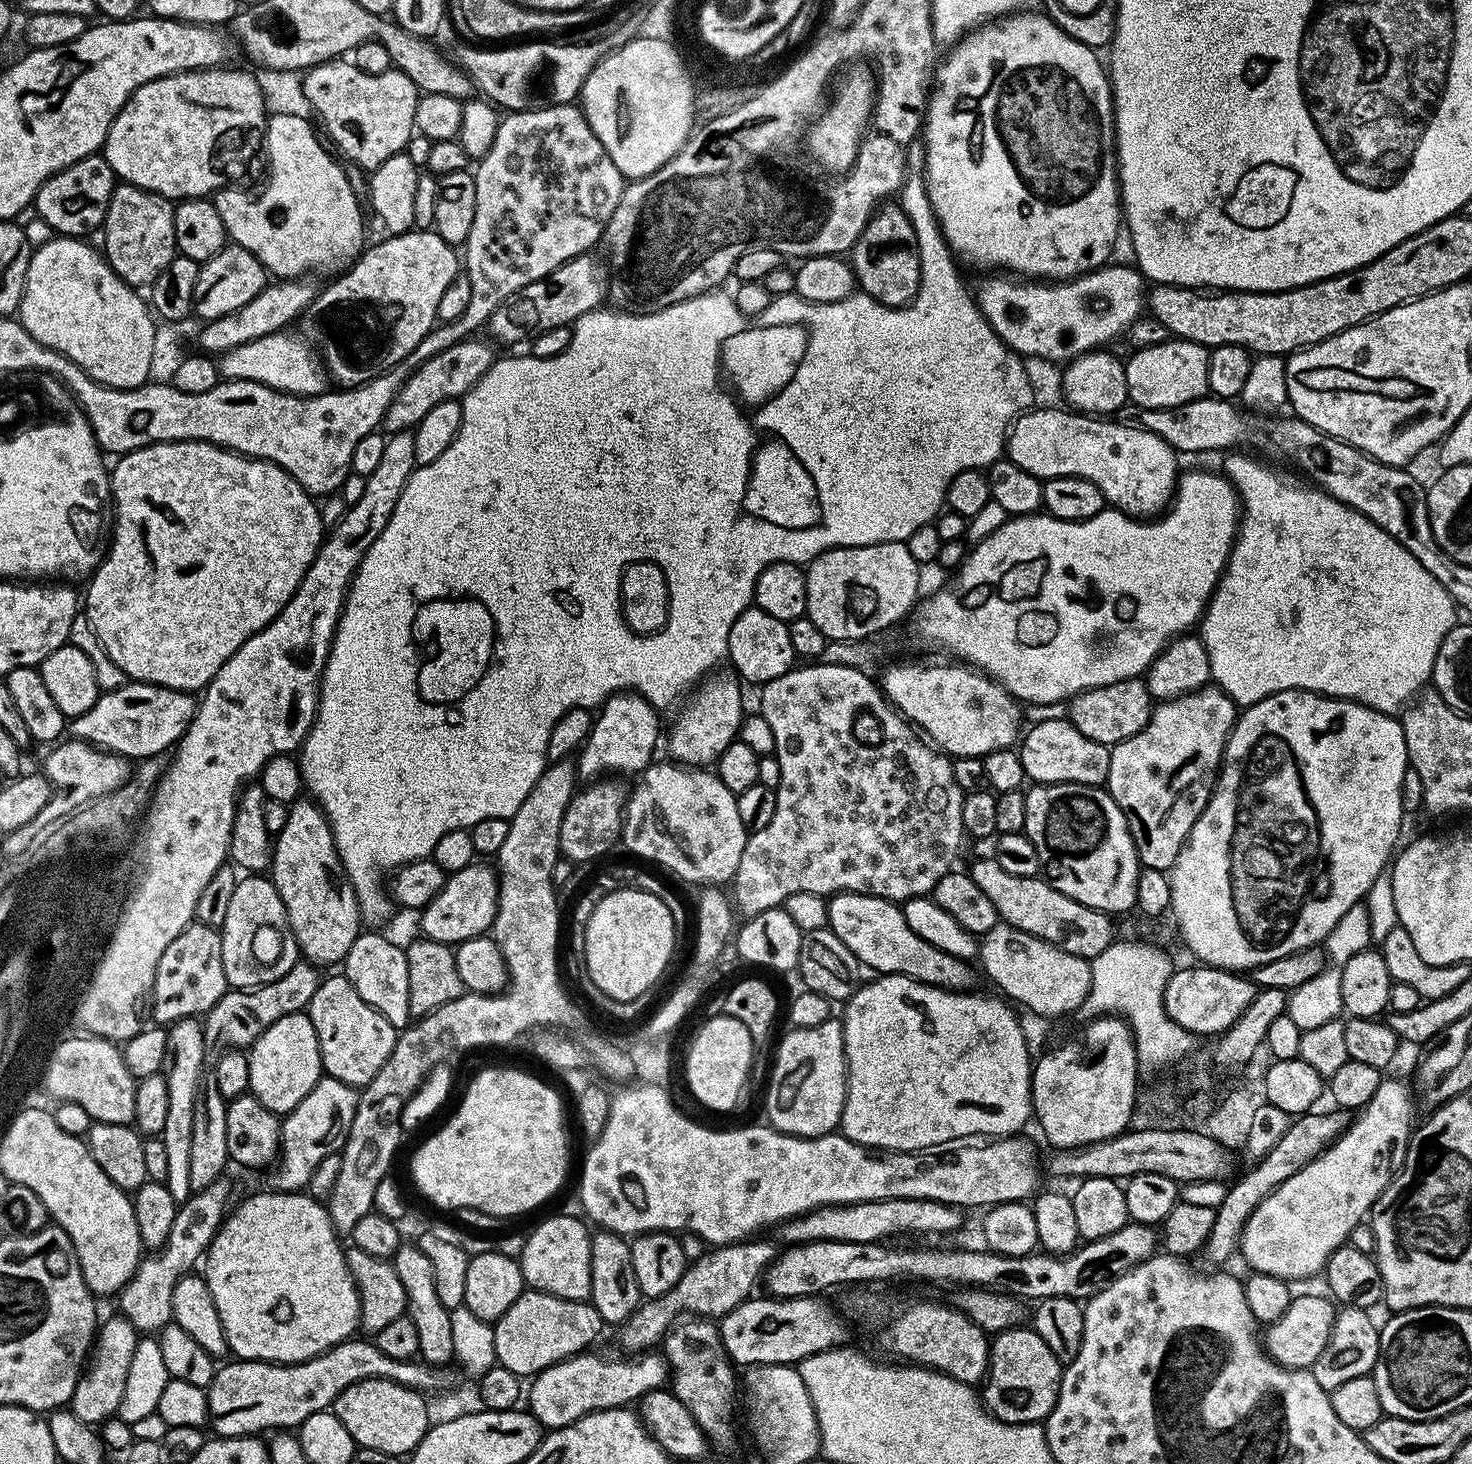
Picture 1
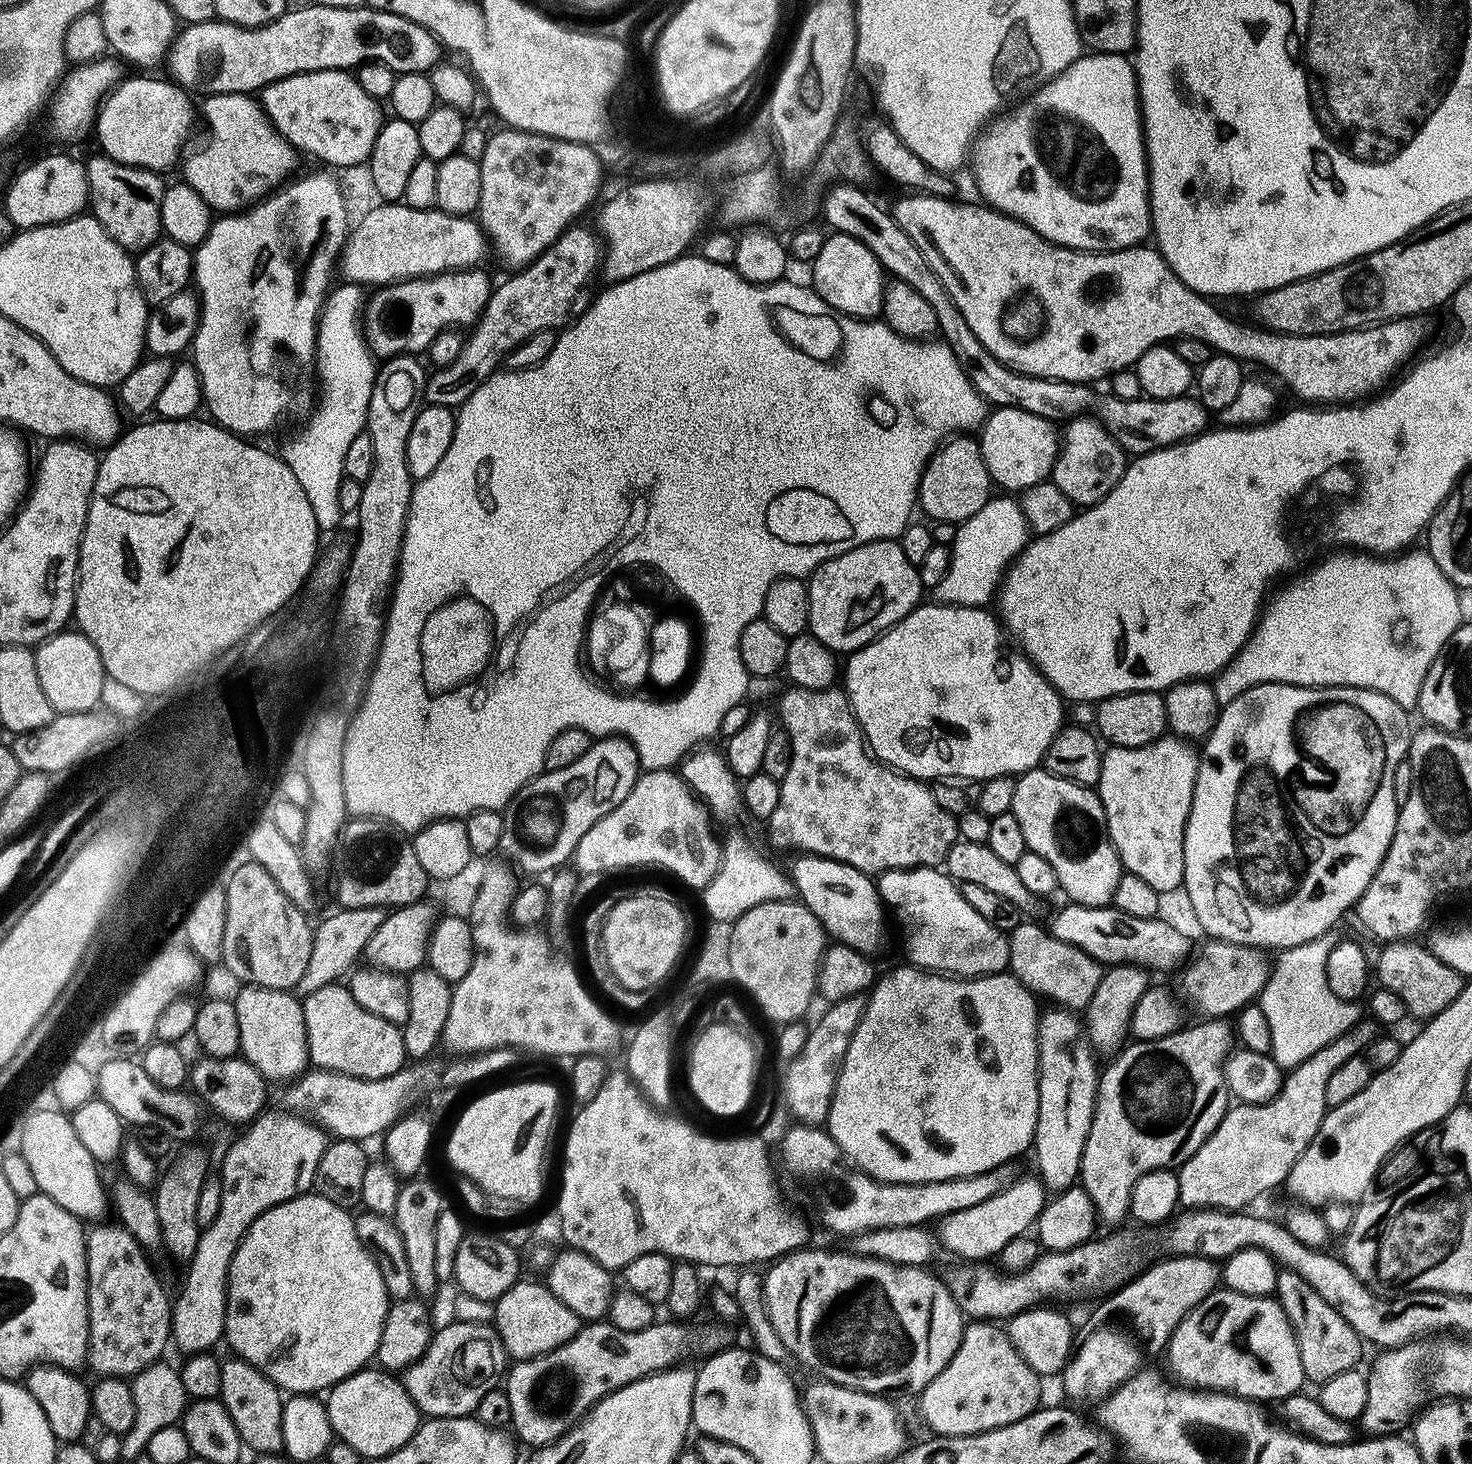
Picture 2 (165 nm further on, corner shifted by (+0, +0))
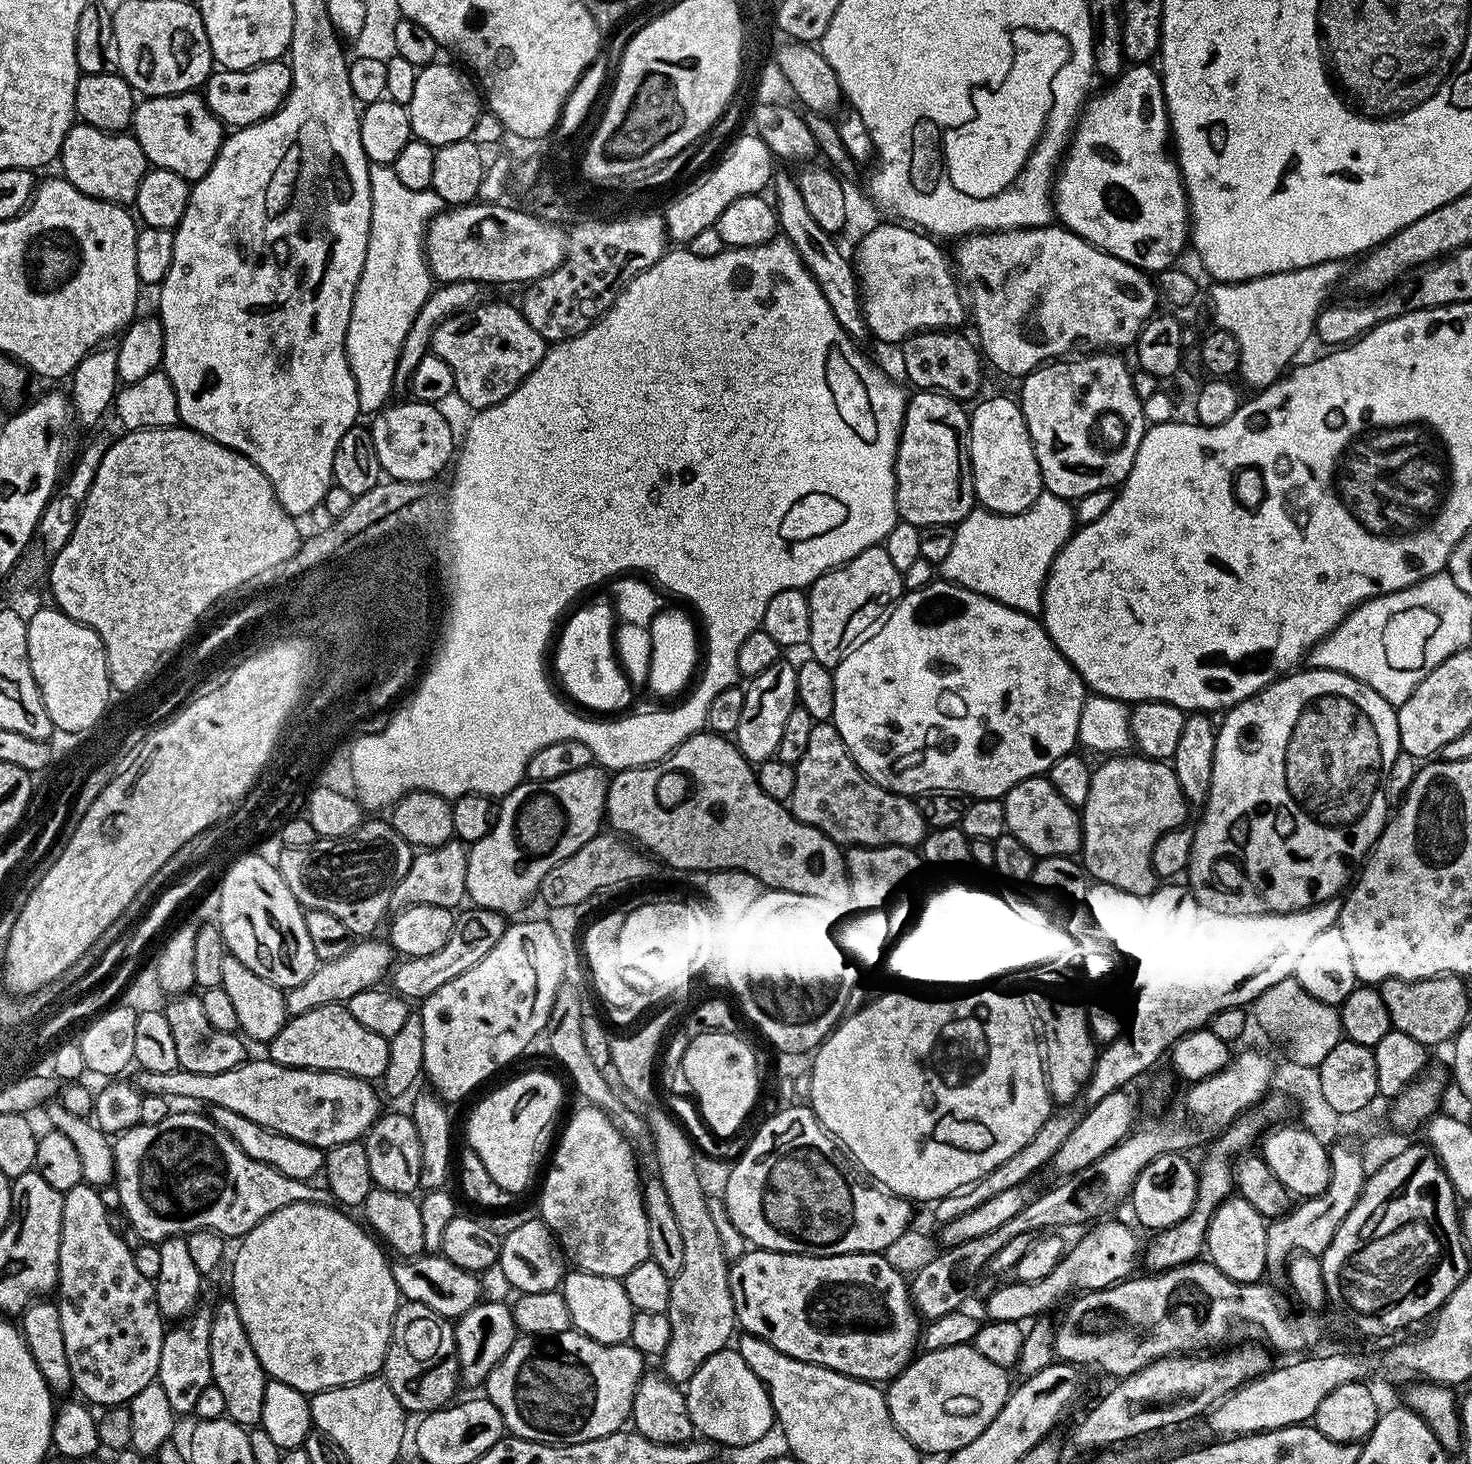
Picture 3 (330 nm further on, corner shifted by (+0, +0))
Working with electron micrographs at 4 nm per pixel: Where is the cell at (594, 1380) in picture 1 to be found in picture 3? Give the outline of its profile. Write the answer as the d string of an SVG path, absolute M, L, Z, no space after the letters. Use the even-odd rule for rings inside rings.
M575 1330L543 1338L524 1334L489 1374L486 1396L501 1411L505 1429L513 1436L546 1444L587 1442L614 1434L629 1423L632 1399L646 1371L644 1364L646 1357L630 1342L603 1344Z

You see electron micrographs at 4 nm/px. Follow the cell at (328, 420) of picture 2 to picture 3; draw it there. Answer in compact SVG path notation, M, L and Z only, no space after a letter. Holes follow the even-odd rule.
M369 163L368 173L372 195L370 234L366 246L366 262L362 266L362 278L358 278L354 294L350 326L346 334L346 350L350 370L356 379L360 411L364 414L375 414L389 403L388 395L393 395L394 370L398 366L398 354L402 350L402 342L418 310L422 310L426 298L434 287L432 272L428 268L425 256L425 236L428 225L445 207L445 202L442 198L438 198L438 194L434 191L409 190L389 165Z

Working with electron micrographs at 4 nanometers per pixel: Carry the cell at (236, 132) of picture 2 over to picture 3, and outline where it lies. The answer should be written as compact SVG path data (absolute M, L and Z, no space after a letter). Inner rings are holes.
M196 90L183 92L177 96L154 96L141 99L132 112L130 132L142 146L149 165L174 170L174 174L189 182L201 180L206 175L216 158L216 153L220 151L226 139L225 125L220 123L220 119L208 108L203 95Z

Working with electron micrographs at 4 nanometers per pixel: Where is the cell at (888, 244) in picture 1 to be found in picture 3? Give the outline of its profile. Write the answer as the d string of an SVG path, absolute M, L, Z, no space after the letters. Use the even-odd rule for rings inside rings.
M929 330L916 332L903 341L899 351L904 359L904 372L908 375L909 382L916 384L912 386L930 392L945 392L947 396L961 402L975 401L981 395L980 383L984 380L985 368L981 349L960 334L956 330Z

